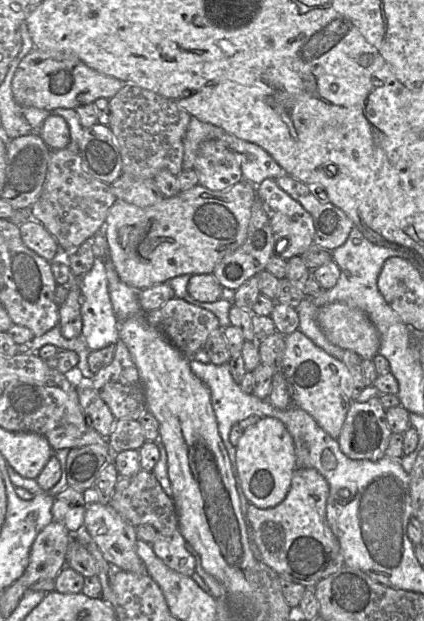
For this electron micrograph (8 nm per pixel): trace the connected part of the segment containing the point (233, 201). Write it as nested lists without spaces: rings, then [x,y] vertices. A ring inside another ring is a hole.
[[[244,179],[222,191],[197,184],[148,207],[116,199],[103,229],[109,259],[121,281],[139,290],[181,275],[212,274],[225,256],[244,243],[255,199],[256,186]]]

